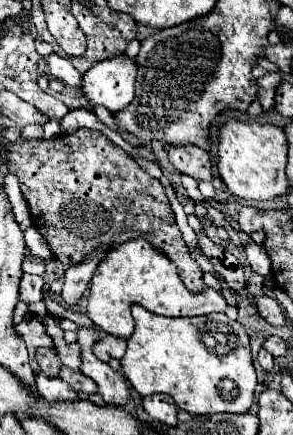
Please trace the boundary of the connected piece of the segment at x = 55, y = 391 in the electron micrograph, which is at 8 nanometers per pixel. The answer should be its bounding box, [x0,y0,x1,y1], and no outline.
[35,373,79,403]

